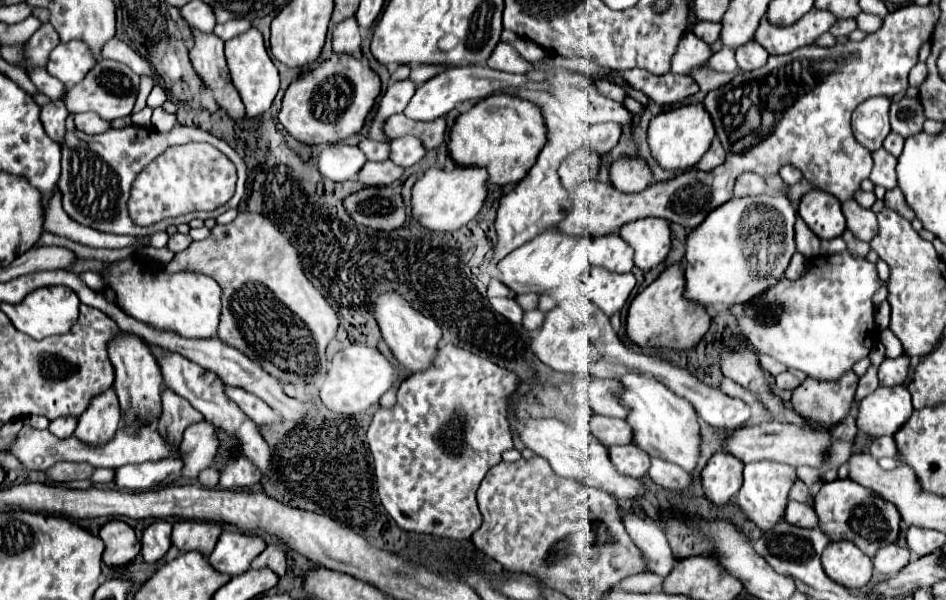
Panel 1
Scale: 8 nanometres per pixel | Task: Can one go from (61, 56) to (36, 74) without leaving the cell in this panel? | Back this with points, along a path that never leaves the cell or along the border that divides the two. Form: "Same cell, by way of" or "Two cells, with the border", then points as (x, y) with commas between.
Two cells, with the border (46, 67), (48, 74), (57, 78), (67, 89)

